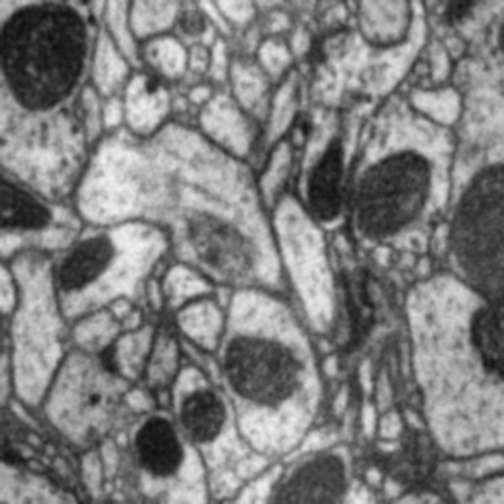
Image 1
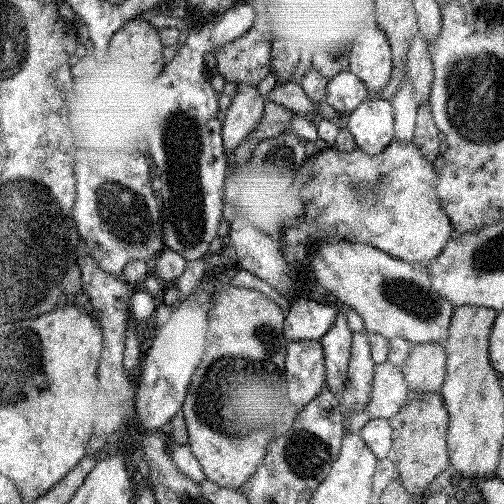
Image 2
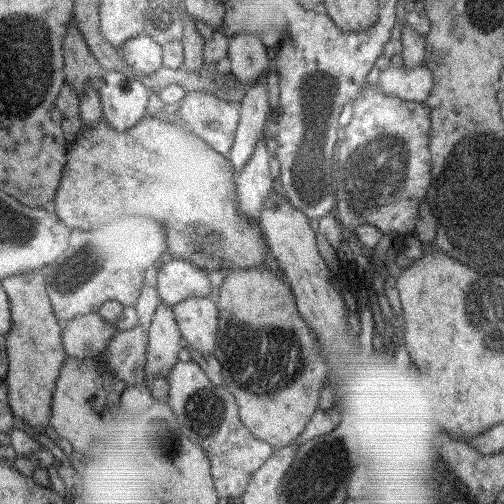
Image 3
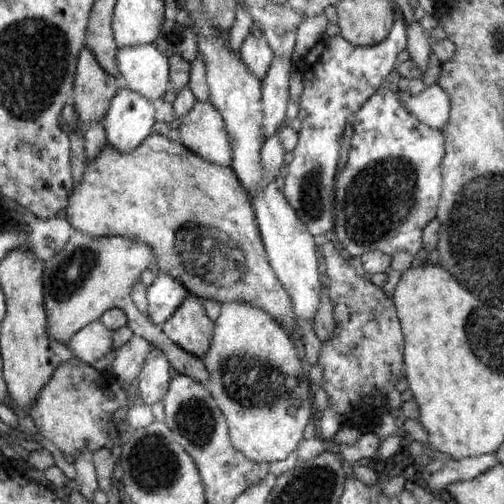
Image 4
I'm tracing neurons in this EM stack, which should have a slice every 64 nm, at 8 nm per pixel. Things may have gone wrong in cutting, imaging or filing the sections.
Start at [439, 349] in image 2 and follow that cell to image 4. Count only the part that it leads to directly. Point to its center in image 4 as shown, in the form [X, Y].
[96, 341]

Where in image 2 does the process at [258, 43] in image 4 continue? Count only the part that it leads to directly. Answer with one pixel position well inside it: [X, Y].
[245, 109]

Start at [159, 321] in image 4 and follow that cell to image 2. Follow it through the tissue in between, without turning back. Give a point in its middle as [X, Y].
[306, 321]

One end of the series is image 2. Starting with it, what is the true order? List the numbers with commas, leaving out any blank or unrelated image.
2, 3, 1, 4

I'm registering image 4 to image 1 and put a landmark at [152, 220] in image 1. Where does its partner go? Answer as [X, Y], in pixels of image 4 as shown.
[139, 231]

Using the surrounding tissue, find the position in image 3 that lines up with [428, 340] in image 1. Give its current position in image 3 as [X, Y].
[423, 316]

